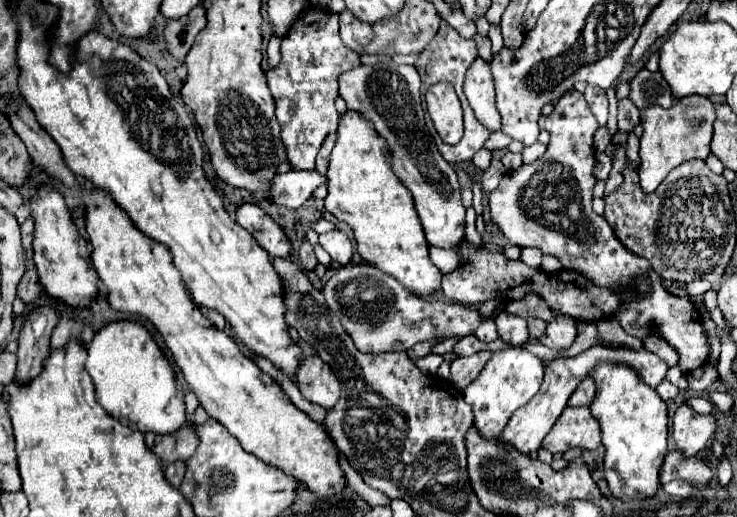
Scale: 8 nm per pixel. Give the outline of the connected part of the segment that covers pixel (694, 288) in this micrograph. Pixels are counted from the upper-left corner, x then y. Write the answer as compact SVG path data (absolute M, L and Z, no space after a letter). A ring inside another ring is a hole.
M701 279L686 285L686 290L691 296L704 294L706 291L710 289L711 289L711 283Z

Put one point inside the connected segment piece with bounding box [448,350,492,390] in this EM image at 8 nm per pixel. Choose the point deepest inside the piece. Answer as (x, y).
(464, 370)

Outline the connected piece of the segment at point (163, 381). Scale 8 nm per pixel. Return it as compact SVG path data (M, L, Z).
M116 320L104 324L90 342L86 370L96 388L96 400L110 416L118 418L122 424L130 424L140 432L156 432L156 434L170 434L176 432L182 424L186 424L184 394L176 382L176 374L168 358L160 350L158 342L154 340L154 336L140 322Z

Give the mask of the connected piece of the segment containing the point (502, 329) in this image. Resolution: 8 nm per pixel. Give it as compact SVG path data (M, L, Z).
M500 312L496 316L496 326L498 326L498 334L504 342L520 346L524 342L528 342L528 328L526 328L526 320L522 316L516 314L508 314L508 312Z

